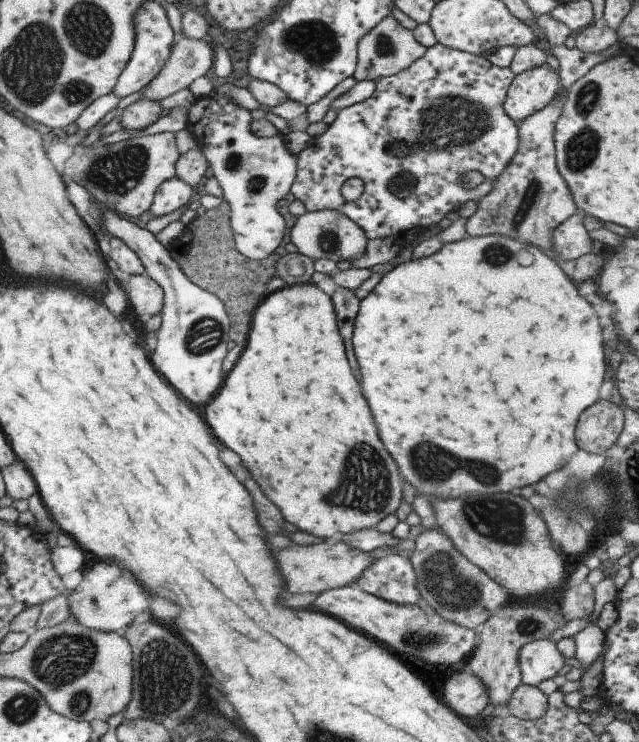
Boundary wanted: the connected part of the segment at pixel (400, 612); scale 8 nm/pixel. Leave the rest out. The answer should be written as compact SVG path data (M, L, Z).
M358 583L324 592L315 602L315 608L333 614L335 618L347 622L355 630L369 632L369 636L377 638L381 644L387 644L399 654L411 654L429 660L437 666L450 666L461 662L463 658L467 660L467 656L471 657L474 654L479 643L479 630L465 628L457 622L449 622L437 610L423 604L401 605L389 602L385 598L365 592Z

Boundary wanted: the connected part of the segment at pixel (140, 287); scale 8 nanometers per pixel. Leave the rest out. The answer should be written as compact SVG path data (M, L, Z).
M130 275L125 286L129 288L127 300L140 319L160 314L164 309L164 287L149 275Z

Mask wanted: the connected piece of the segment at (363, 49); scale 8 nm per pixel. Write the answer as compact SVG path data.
M389 16L377 26L374 26L371 32L361 40L357 70L353 77L357 82L379 81L380 78L393 76L411 68L415 62L420 61L427 53L428 47L423 46L415 38L412 30L404 27L393 16Z

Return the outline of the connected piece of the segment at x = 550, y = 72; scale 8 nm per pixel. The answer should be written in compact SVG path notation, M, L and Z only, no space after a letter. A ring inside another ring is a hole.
M546 62L531 68L516 75L504 104L505 110L514 121L524 121L551 104L557 98L558 87L559 74Z

